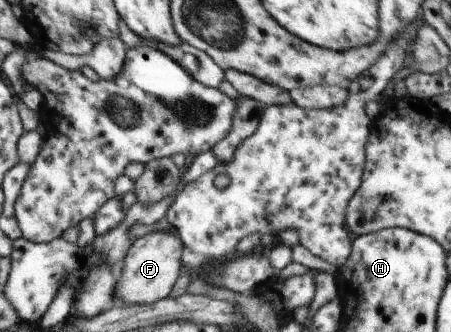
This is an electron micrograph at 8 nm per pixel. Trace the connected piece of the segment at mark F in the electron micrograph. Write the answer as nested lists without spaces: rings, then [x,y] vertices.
[[[151,232],[135,239],[133,246],[125,255],[121,276],[117,279],[113,300],[115,304],[135,306],[153,304],[167,298],[183,272],[181,237],[173,232]]]

